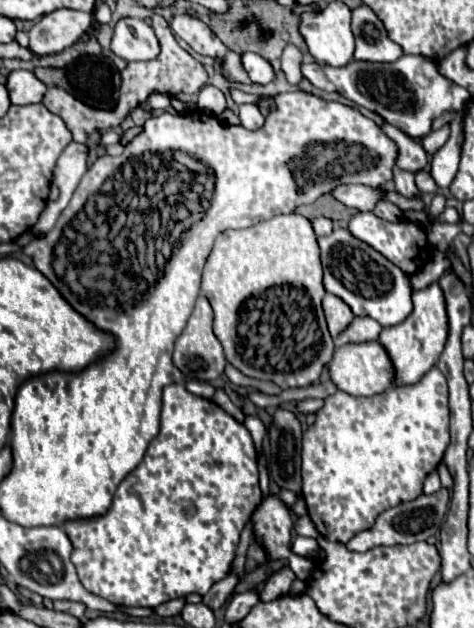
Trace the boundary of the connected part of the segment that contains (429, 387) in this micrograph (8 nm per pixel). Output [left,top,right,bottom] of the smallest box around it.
[302,368,450,544]

